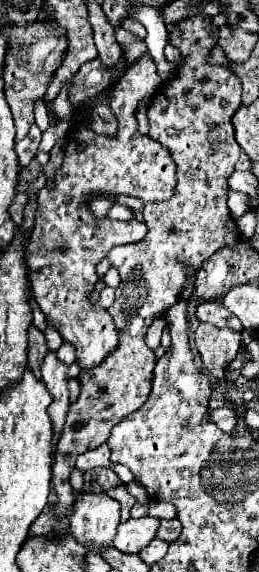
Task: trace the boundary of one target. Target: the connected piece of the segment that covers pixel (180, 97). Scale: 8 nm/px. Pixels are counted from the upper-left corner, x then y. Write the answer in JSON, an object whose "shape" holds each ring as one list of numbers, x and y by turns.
{"shape":[[191,16,181,20,179,24,169,28,169,44,175,46,181,52,181,64,175,68,173,78,163,82,159,90,151,96,151,102,147,106,147,118,149,118,149,138,163,144,173,162,177,164,177,186,175,196,165,202,145,202,143,206,143,222,147,224,147,236,139,240,139,244,123,244,115,246,109,252,109,262,119,270,121,284,115,288,115,302,107,310,115,326,119,328,119,348,99,364,99,368,81,368,79,384,81,394,77,402,69,406,67,420,63,426,63,432,59,436,55,454,53,454,53,492,57,496,57,504,51,508,51,514,55,518,67,518,67,512,71,504,75,502,73,488,69,484,69,474,75,468,75,460,79,454,87,452,89,448,97,448,99,444,107,442,111,428,121,422,125,416,135,412,143,406,151,392,151,380,153,380,153,368,155,368,155,354,145,346,145,328,153,324,155,316,163,316,175,300,179,300,181,290,191,274,195,274,203,262,213,256,219,248,231,248,233,244,243,242,243,236,237,230,235,220,231,218,231,212,227,208,227,176,235,172,235,162,239,160,241,148,235,140,233,132,233,116,241,108,241,84,239,78,229,70,229,64,225,66,213,66,209,64,209,56,219,40,219,26,211,22,209,16]]}

